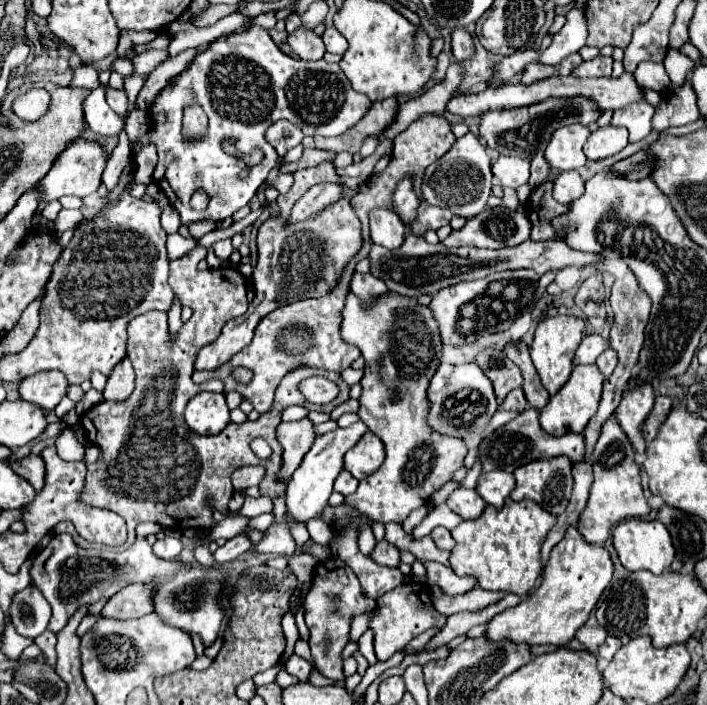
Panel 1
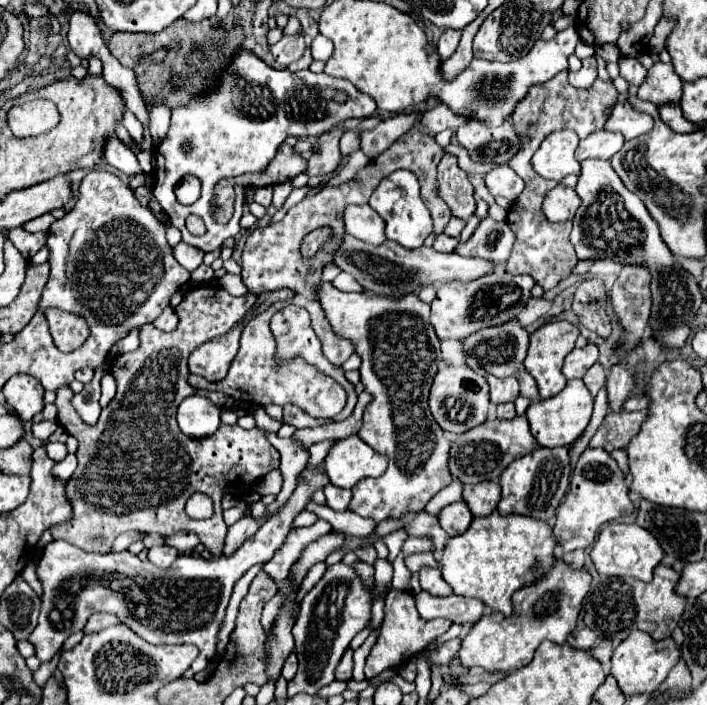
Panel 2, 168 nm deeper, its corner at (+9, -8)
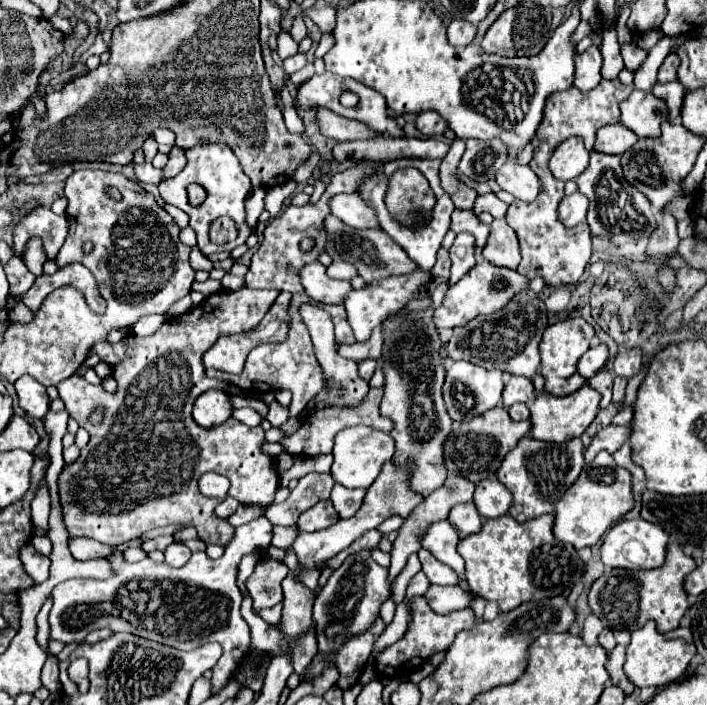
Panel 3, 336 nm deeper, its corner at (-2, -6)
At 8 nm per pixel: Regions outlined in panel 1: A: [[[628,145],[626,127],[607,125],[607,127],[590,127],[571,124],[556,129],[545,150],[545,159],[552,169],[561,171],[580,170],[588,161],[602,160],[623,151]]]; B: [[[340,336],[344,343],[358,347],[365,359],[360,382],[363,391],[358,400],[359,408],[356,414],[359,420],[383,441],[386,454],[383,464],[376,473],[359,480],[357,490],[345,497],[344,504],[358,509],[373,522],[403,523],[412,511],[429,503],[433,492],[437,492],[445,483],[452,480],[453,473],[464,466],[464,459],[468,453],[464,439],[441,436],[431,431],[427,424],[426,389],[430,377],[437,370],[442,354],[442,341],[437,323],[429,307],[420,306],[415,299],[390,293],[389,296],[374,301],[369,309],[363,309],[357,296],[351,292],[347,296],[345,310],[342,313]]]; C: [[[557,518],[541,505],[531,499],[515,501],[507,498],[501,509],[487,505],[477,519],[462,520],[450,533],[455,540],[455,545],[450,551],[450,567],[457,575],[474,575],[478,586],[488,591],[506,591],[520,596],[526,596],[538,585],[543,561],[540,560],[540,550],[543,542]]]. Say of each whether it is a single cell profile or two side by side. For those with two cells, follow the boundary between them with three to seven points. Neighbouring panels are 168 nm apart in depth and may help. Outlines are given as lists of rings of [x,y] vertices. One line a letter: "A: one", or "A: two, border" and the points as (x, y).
A: two, border (592, 129), (583, 145), (583, 152), (588, 160)
B: one
C: one

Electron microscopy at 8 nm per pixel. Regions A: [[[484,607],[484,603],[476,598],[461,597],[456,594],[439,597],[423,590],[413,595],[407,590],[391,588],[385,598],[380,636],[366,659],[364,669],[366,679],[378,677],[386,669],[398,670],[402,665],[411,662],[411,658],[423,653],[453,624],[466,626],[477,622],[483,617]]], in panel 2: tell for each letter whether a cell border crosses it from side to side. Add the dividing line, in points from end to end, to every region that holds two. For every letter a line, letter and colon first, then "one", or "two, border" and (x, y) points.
A: two, border (413, 595), (415, 608), (424, 619), (442, 617), (447, 618), (453, 623)

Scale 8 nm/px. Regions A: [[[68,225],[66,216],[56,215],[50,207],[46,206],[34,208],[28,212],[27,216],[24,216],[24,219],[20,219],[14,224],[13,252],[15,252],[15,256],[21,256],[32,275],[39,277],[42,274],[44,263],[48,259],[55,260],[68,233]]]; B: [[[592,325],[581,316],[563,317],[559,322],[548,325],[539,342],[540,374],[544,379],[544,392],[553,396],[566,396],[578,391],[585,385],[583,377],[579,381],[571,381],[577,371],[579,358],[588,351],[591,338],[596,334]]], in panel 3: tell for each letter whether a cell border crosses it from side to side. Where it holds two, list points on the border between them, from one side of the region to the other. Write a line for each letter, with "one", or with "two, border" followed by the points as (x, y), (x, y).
A: two, border (21, 255), (27, 240), (35, 236), (42, 243), (43, 251), (48, 258)
B: one

